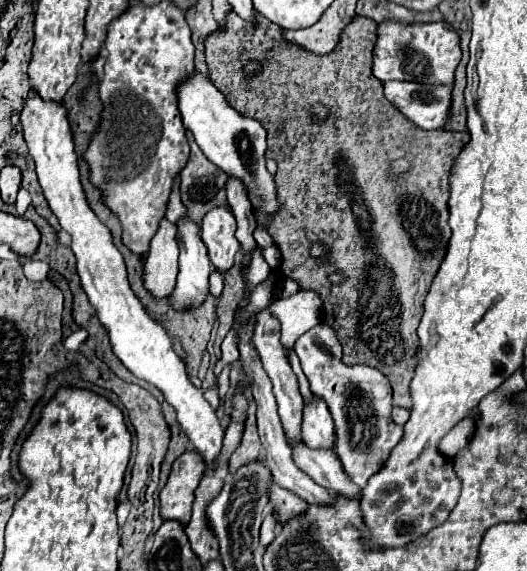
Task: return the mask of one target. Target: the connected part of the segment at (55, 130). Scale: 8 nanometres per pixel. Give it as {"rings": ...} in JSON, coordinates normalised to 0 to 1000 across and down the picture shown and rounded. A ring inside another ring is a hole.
{"rings":[[[59,159],[40,194],[40,219],[47,233],[47,250],[70,292],[82,342],[101,373],[108,377],[116,398],[139,419],[135,436],[146,450],[146,478],[154,485],[154,499],[173,534],[180,538],[192,569],[207,580],[214,618],[256,660],[309,685],[313,702],[328,709],[336,720],[336,737],[343,751],[362,769],[370,786],[385,793],[389,811],[400,818],[419,786],[423,748],[416,744],[416,734],[400,716],[400,709],[389,702],[385,681],[366,678],[366,671],[359,667],[351,636],[328,615],[328,597],[317,587],[317,580],[279,552],[279,545],[249,510],[233,447],[214,429],[207,401],[184,384],[184,377],[165,356],[150,306],[142,243],[127,208],[123,184],[116,177],[85,177]]]}

